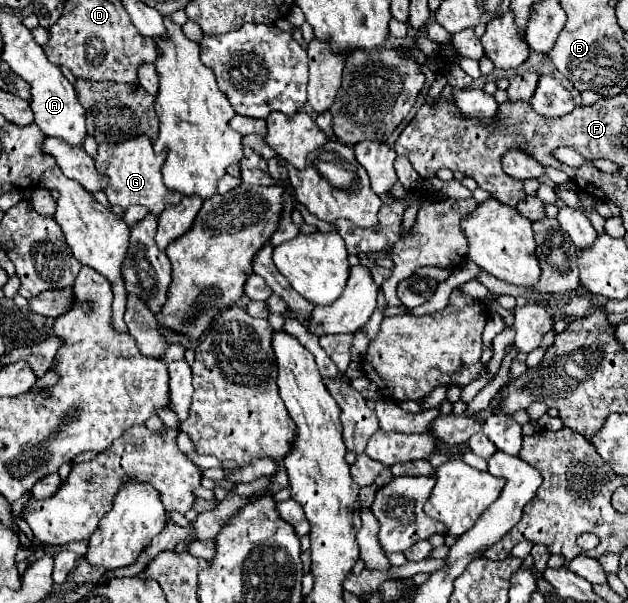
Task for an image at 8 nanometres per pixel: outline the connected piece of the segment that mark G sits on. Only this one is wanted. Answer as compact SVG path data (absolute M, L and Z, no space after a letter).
M138 135L138 137L134 137L130 141L122 141L122 143L98 145L98 153L96 153L94 161L96 161L98 171L102 175L106 175L110 181L104 187L108 203L120 205L122 209L126 209L128 205L144 205L154 215L160 215L166 205L178 205L182 199L182 193L170 191L162 183L160 169L162 169L164 159L166 159L166 153L162 151L160 155L156 155L150 139L146 135Z

